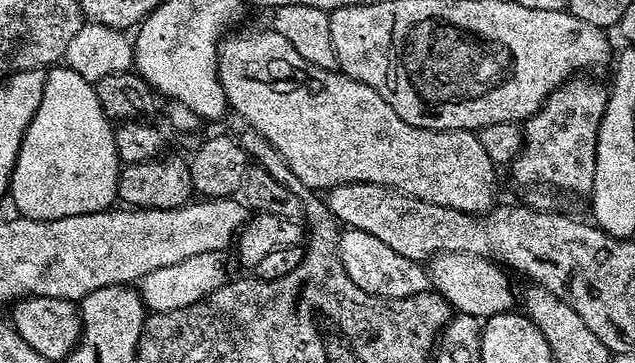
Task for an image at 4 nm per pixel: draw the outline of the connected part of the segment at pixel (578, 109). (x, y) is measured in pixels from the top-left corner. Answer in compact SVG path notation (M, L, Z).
M600 81L568 83L523 122L524 145L511 162L512 177L520 185L545 185L560 193L591 194L598 127L606 111L609 86Z

